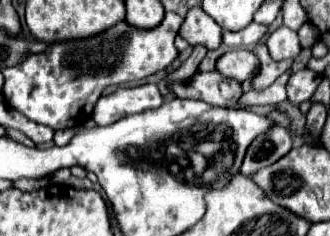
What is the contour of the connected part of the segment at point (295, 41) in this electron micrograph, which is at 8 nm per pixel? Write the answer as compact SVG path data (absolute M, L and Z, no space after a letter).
M281 26L279 30L275 30L269 38L267 38L267 48L269 48L269 54L273 60L295 60L301 52L301 46L299 46L299 38L297 38L297 32L289 30L287 26Z

